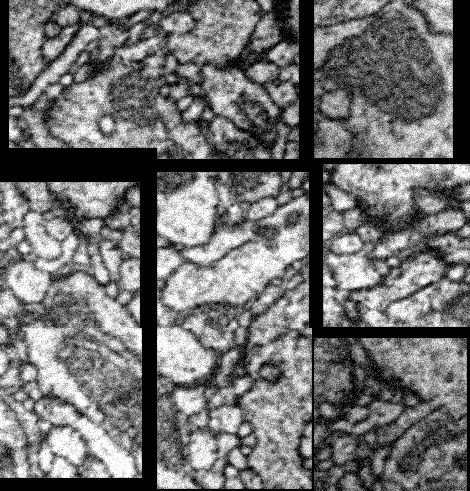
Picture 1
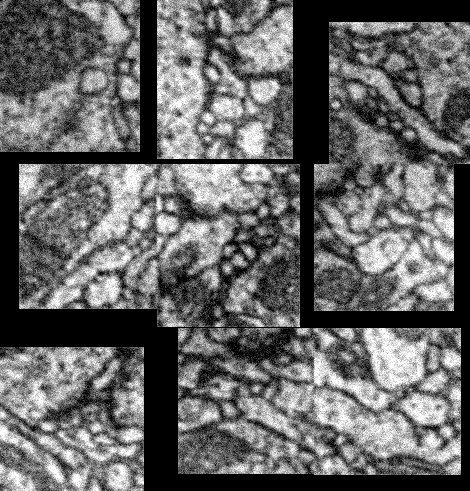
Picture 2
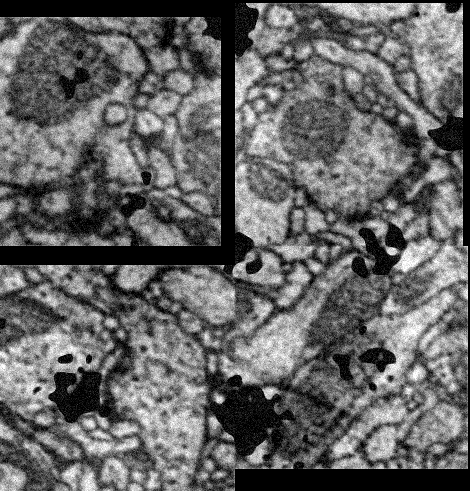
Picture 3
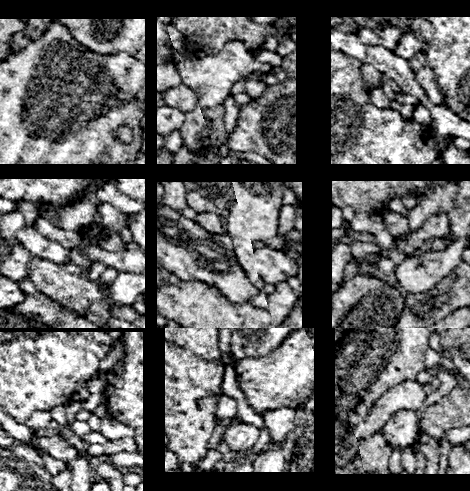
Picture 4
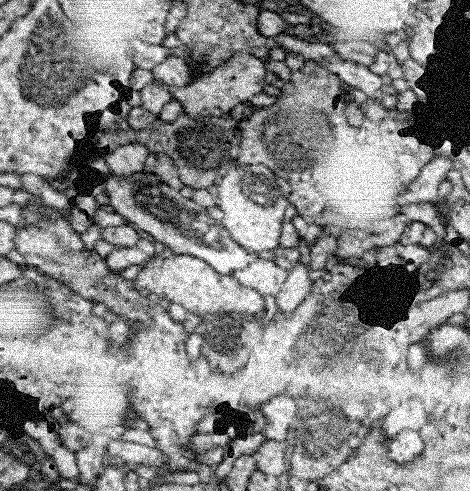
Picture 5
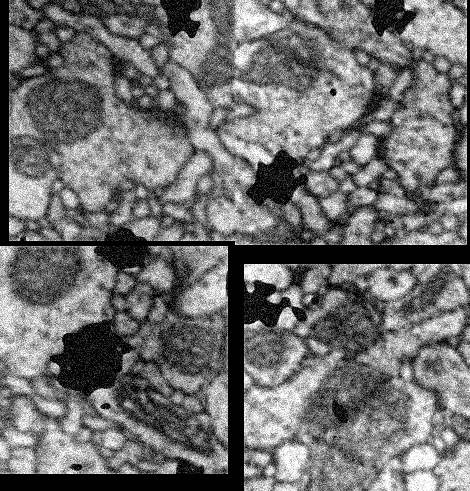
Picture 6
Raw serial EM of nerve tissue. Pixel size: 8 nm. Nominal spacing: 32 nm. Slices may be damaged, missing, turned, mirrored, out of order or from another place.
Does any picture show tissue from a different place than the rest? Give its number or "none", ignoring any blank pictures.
none

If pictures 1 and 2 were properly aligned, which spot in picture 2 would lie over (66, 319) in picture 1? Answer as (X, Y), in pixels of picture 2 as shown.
(341, 293)

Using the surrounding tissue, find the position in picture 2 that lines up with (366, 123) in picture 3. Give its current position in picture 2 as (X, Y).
(370, 136)

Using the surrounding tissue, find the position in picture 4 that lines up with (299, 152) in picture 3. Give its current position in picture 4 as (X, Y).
(282, 147)

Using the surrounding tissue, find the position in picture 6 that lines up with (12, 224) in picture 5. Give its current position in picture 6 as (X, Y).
(36, 451)

